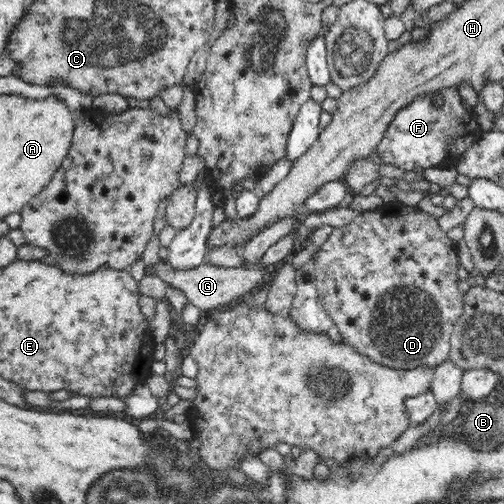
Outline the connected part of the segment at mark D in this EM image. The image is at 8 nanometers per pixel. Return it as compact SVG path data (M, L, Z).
M384 204L371 211L360 213L350 224L334 227L330 237L321 246L315 262L315 281L317 291L329 318L338 327L342 341L353 346L360 354L366 355L373 363L381 364L388 368L412 370L418 367L428 367L432 370L439 364L446 362L451 349L451 334L454 332L456 322L463 316L464 295L458 288L458 264L456 244L448 238L446 231L440 228L437 218L429 213L422 212L418 206L411 207L401 204Z

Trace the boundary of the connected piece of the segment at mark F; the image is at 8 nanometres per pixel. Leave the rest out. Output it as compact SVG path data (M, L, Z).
M442 89L441 93L444 103L440 108L432 103L432 96L424 95L396 114L377 148L383 164L394 164L406 172L435 167L444 160L460 158L480 138L481 128L472 111L463 106L458 91Z

